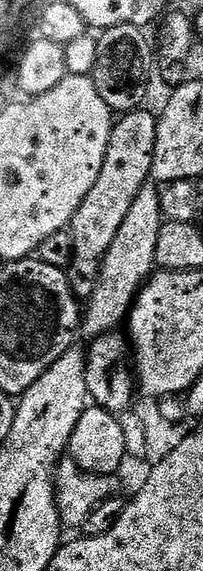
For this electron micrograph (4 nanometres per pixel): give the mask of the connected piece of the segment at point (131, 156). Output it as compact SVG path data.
M140 107L134 111L124 112L114 122L111 140L108 141L107 157L104 158L99 178L70 223L69 276L74 294L79 297L87 297L93 291L107 250L115 241L115 236L119 233L132 202L138 196L139 189L150 180L151 165L154 163L157 118L154 112L151 113L146 109Z

